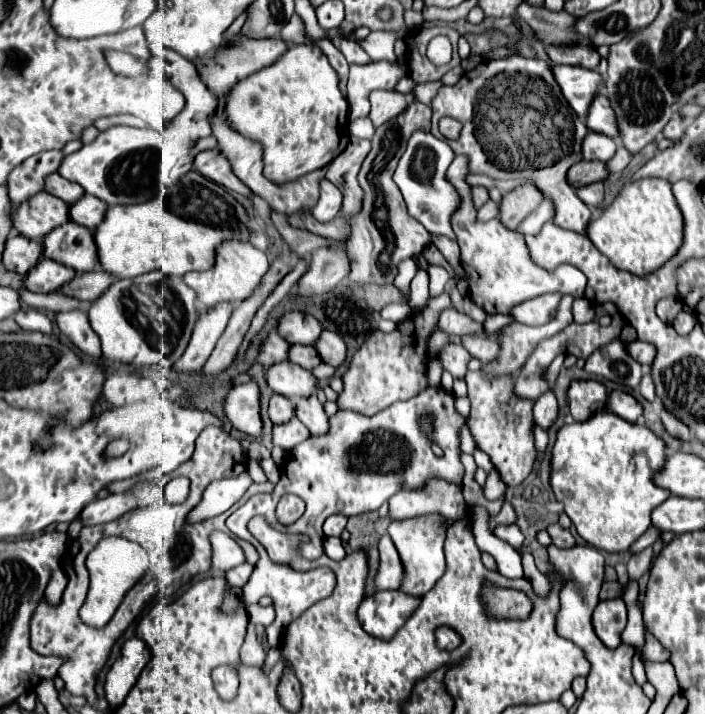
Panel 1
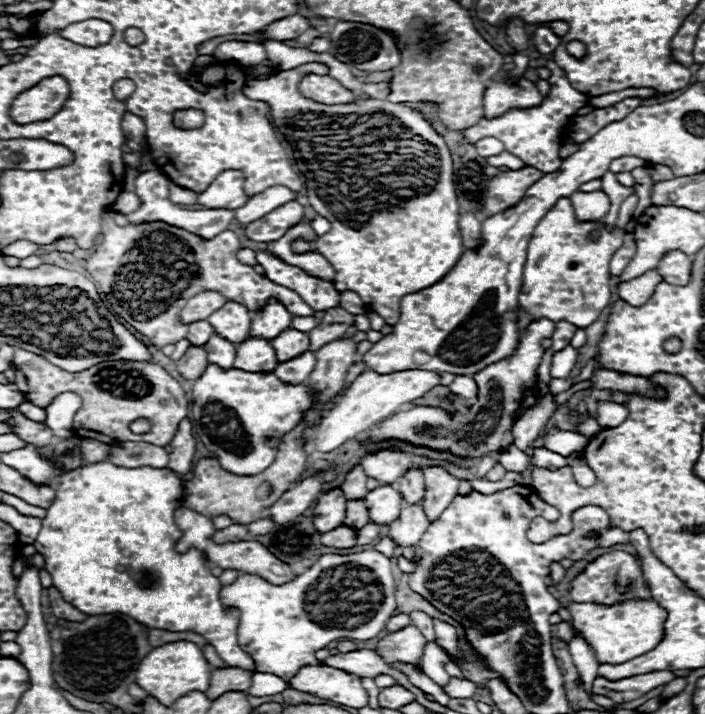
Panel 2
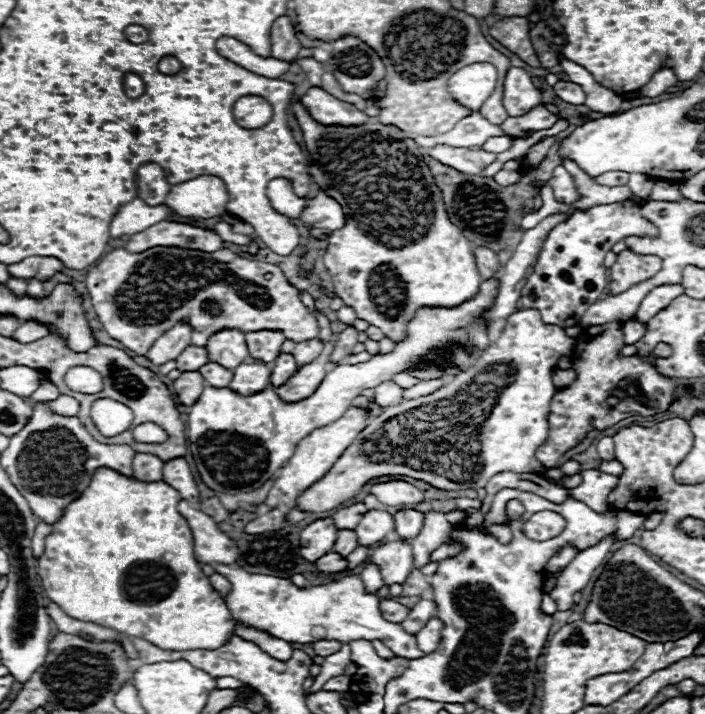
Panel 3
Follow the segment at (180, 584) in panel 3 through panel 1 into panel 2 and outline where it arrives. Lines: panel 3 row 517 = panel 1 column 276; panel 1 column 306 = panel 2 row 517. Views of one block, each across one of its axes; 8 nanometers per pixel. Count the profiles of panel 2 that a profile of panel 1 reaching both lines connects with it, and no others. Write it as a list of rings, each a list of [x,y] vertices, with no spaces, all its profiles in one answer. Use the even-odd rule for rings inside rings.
[[[112,462],[86,464],[60,476],[56,498],[42,518],[42,530],[36,538],[36,550],[46,558],[46,570],[52,574],[52,586],[60,590],[66,602],[84,614],[122,612],[146,622],[148,628],[196,630],[218,652],[228,666],[254,670],[252,658],[240,650],[236,640],[238,612],[224,612],[218,598],[220,580],[212,576],[198,548],[186,554],[174,550],[182,532],[174,524],[174,510],[182,504],[184,482],[168,468],[122,468]]]

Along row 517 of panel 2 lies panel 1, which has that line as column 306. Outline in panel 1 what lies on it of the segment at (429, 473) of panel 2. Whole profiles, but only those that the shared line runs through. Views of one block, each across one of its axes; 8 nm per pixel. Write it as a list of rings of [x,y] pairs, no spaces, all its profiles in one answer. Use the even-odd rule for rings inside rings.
[[[292,418],[286,424],[274,426],[272,442],[274,442],[274,446],[280,446],[284,450],[292,450],[306,438],[310,438],[310,430],[306,430],[306,426],[302,426],[302,422],[298,422],[298,418]]]

